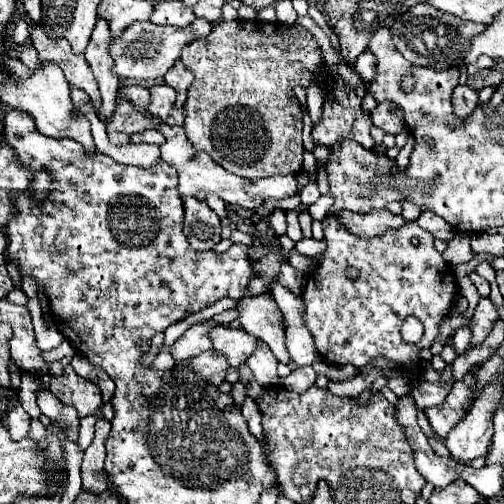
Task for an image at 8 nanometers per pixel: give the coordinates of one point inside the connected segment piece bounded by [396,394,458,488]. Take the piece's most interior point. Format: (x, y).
(439, 471)

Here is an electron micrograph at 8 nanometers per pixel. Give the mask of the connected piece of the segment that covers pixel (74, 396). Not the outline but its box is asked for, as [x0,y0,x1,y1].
[50,366,102,418]

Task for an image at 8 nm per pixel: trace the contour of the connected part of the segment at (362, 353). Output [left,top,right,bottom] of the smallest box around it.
[302,213,456,370]

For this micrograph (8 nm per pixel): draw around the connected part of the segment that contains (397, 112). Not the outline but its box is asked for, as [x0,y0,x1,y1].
[372,102,406,134]

